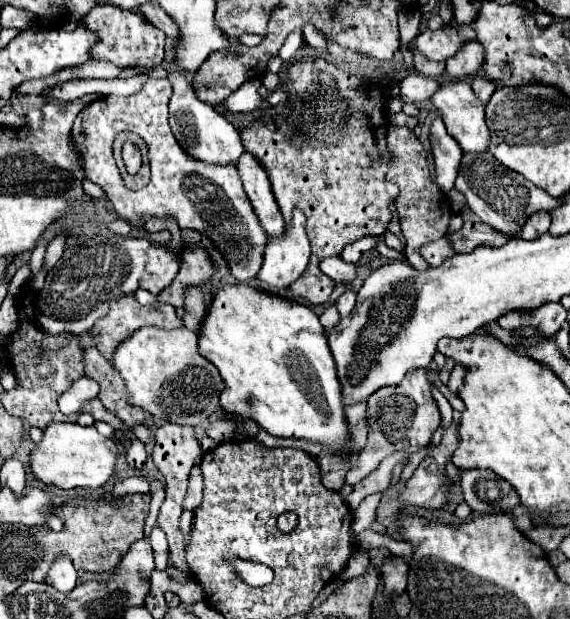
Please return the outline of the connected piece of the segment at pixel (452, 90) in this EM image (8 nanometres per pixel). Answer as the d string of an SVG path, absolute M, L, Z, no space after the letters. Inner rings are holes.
M441 81L439 89L433 93L431 97L433 105L437 107L437 111L441 113L443 117L443 123L447 127L447 133L461 145L461 149L465 153L469 151L487 151L487 145L489 145L489 129L485 125L485 107L483 103L475 97L473 89L469 83L465 81Z

